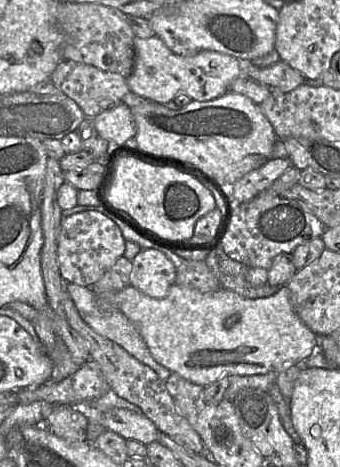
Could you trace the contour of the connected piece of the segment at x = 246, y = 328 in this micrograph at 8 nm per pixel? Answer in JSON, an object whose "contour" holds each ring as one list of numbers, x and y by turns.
{"contour":[[173,284,163,298,151,298,131,285,116,294,104,293,99,301,111,303,136,325,152,357,162,366,186,380,206,387,223,376,278,374,284,368,303,364,317,351,318,335,294,311,288,287,282,286,269,297,246,299,237,293,218,289,203,293]]}

